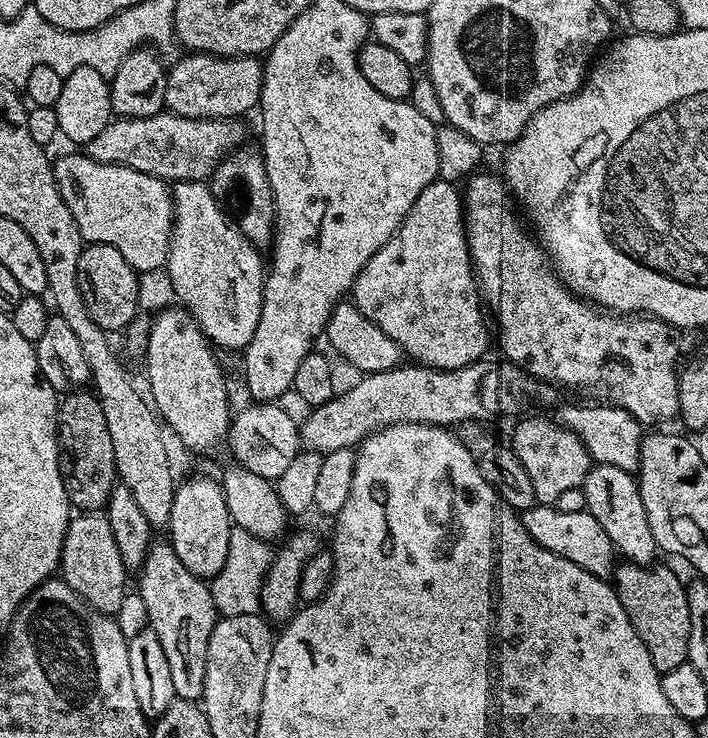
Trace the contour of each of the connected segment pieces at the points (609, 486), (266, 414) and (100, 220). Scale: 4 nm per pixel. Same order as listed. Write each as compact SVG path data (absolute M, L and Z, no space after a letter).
M593 463L588 473L584 475L584 497L588 503L586 511L602 525L602 530L610 537L610 542L614 545L617 553L625 561L634 564L651 565L655 556L658 556L658 549L654 540L654 533L650 530L650 521L646 518L646 506L642 506L642 494L637 477L626 470L618 470L618 466L609 464Z
M271 401L249 403L250 406L233 415L226 439L235 460L241 467L251 473L275 481L301 449L299 423L292 418L282 405Z
M72 151L76 152L55 157L52 173L62 194L62 202L70 206L70 214L74 214L74 222L78 222L81 241L114 246L114 250L118 250L118 254L122 254L122 258L126 258L126 262L130 262L138 274L152 272L155 268L163 269L168 262L168 247L172 237L172 194L169 185L142 170L98 162L83 151Z

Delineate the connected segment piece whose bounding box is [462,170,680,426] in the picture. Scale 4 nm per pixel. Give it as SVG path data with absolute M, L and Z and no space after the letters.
M484 171L469 176L463 185L464 227L468 230L468 253L472 255L477 285L483 299L487 303L489 300L496 311L494 328L500 331L503 359L511 360L541 382L565 384L568 388L593 392L597 401L613 404L634 414L641 426L660 426L663 420L675 421L680 415L677 329L655 316L617 314L577 296L560 279L548 253L544 251L544 245L525 227L521 217L512 213L507 184L499 175L491 176Z

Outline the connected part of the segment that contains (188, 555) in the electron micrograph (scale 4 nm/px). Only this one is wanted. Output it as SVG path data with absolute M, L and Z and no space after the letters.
M192 476L188 481L181 483L174 494L174 507L170 510L170 522L166 529L167 535L170 534L170 543L174 554L190 570L190 574L200 577L201 580L208 582L219 574L222 566L226 564L227 551L231 530L234 527L230 514L226 510L226 498L224 489L219 479L211 480L208 476Z

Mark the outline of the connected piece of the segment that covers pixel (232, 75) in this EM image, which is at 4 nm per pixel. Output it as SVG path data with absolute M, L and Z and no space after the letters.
M206 52L184 54L168 68L164 107L167 111L174 113L175 116L198 118L199 120L240 118L243 117L243 112L248 112L251 108L253 111L259 105L263 77L263 63L254 56L209 56Z

